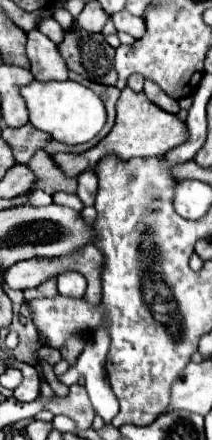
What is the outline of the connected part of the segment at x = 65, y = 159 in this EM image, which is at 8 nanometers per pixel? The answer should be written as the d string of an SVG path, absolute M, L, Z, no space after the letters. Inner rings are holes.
M125 87L119 95L117 101L117 119L113 129L109 131L107 137L103 137L93 149L81 153L81 155L71 155L71 153L55 153L53 161L57 167L67 175L67 177L77 177L79 173L93 169L103 157L117 157L121 161L129 161L133 157L161 157L173 147L185 143L187 127L177 119L177 115L171 115L167 111L161 111L155 103L149 103L149 99L143 93L135 93L129 87Z

